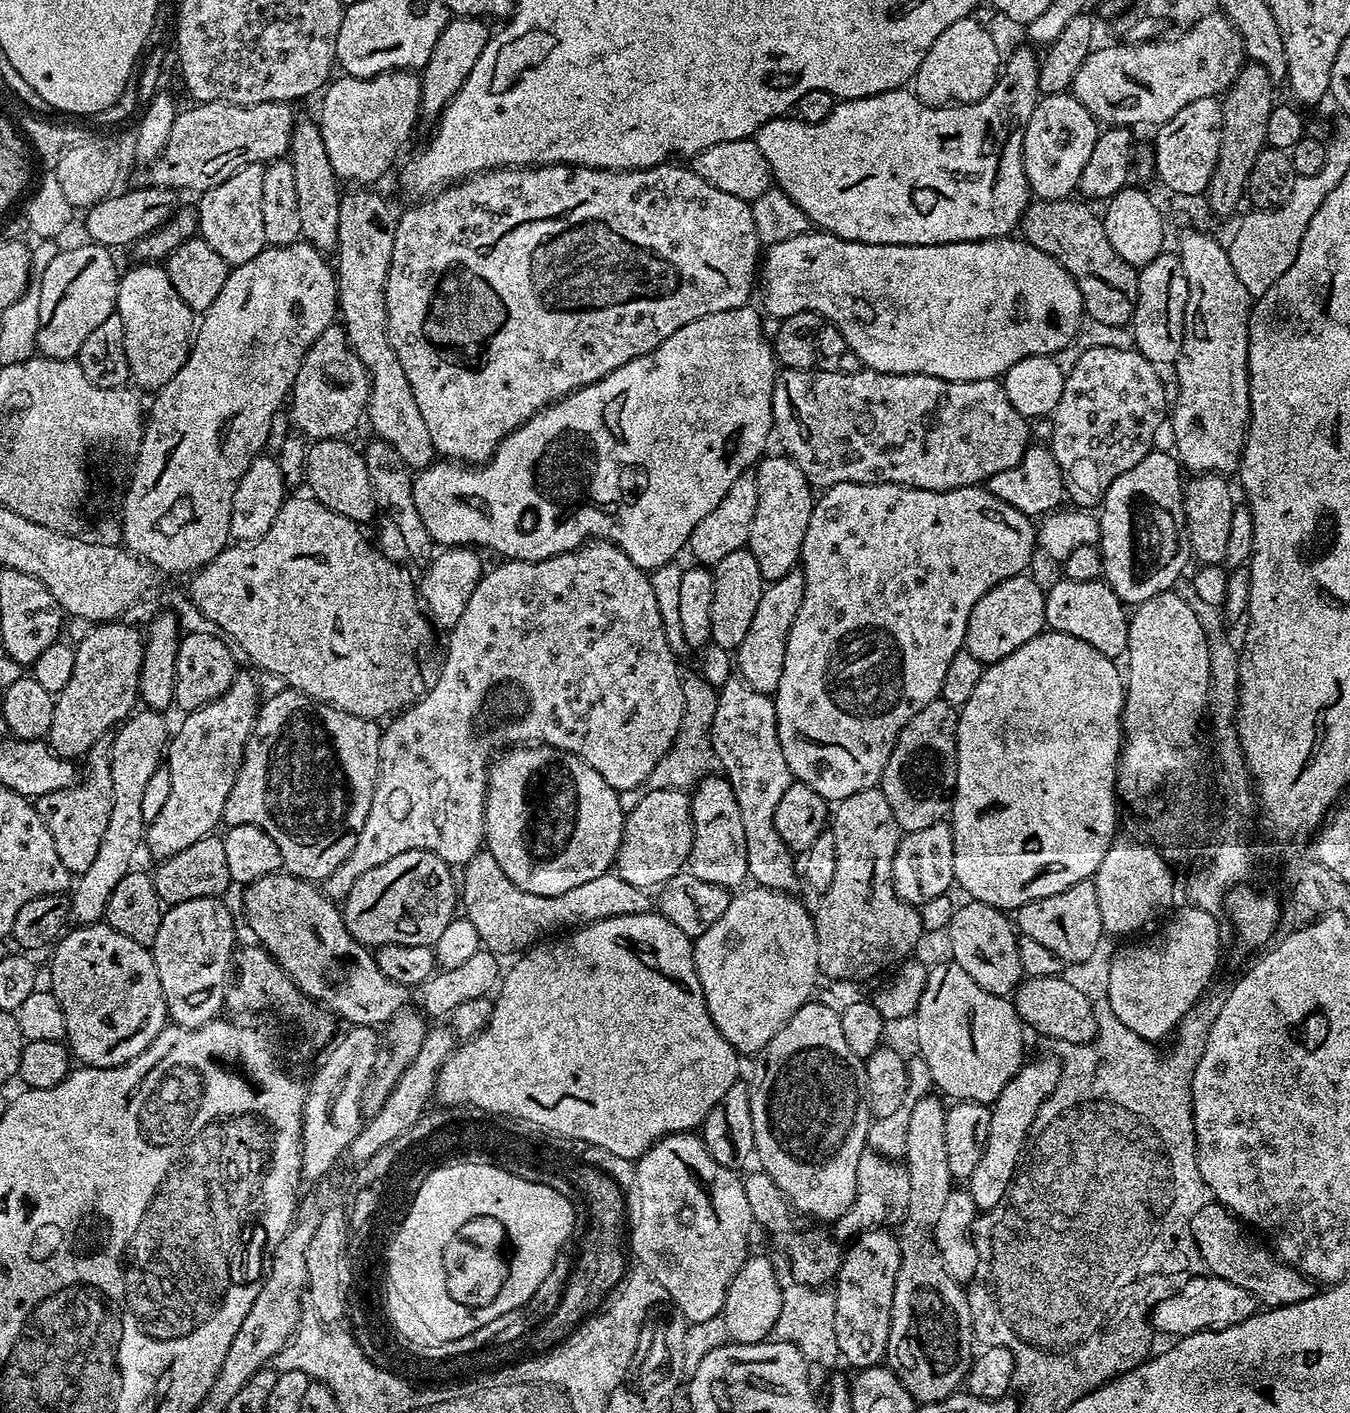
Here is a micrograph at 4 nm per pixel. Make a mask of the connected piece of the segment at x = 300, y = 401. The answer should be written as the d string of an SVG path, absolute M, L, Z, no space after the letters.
M333 322L306 350L302 362L298 366L298 374L292 383L290 403L287 405L286 413L292 419L292 424L297 433L305 441L315 442L317 440L331 440L333 437L344 438L356 428L356 423L361 423L368 407L368 372L354 354L354 350L348 345L348 336L339 323Z

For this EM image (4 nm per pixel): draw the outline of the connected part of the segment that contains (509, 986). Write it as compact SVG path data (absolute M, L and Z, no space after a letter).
M651 910L596 920L593 924L576 928L564 937L565 940L552 938L528 948L519 957L521 960L509 972L507 969L503 973L502 983L498 988L500 997L495 997L488 1024L473 1039L465 1039L450 1054L450 1058L446 1058L436 1079L434 1096L437 1101L441 1100L439 1103L444 1106L472 1100L472 1104L484 1104L483 1108L496 1108L496 1112L516 1112L516 1116L540 1120L540 1124L545 1124L548 1128L560 1128L561 1134L570 1135L581 1145L610 1150L621 1158L635 1162L663 1136L699 1129L706 1114L710 1114L710 1110L714 1110L714 1106L722 1102L726 1090L730 1090L730 1086L734 1086L741 1079L742 1056L734 1050L734 1046L730 1046L730 1042L726 1042L726 1038L722 1038L718 1026L714 1026L714 1018L710 1018L706 1010L702 982L698 982L698 970L694 966L693 937L682 934L682 930L674 926L674 922Z

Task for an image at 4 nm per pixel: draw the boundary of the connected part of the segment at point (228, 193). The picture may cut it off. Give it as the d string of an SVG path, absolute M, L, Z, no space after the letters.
M263 163L246 164L243 168L238 169L237 172L232 173L230 178L226 178L218 186L199 193L199 235L210 246L214 246L214 250L218 250L218 254L222 254L222 258L230 266L250 262L250 258L254 258L266 246L266 234L262 230L262 178L264 177L264 169L265 165Z

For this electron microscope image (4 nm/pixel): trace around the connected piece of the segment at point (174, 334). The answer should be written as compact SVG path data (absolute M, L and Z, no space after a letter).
M140 262L120 277L115 315L122 318L122 330L126 334L126 362L131 383L140 388L159 390L182 370L188 357L188 349L194 339L194 313L182 298L178 298L178 290L170 286L167 267L156 262Z

